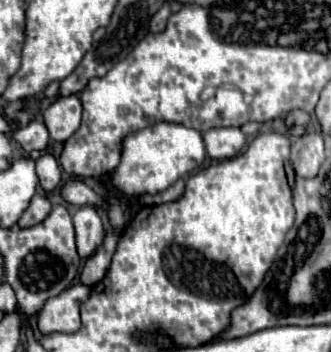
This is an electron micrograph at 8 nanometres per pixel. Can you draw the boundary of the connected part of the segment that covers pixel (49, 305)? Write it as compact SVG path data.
M72 285L64 293L50 297L38 313L38 329L42 335L48 333L74 333L80 329L80 303L90 295L90 287Z

